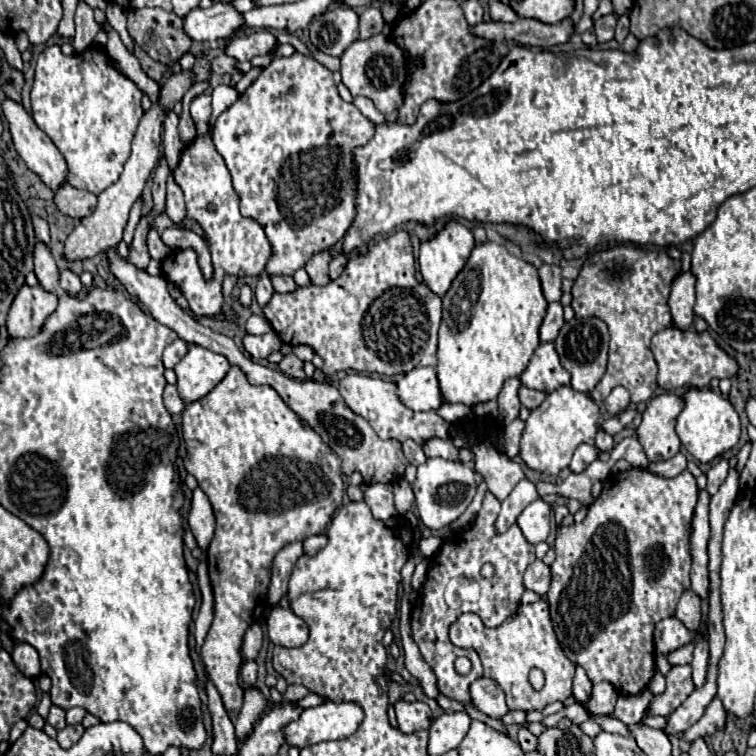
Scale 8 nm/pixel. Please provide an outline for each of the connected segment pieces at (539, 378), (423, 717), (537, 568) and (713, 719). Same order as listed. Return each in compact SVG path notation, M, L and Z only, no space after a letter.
M541 342L535 350L527 370L521 374L521 382L527 388L541 390L541 392L553 392L561 386L567 386L571 380L569 372L559 364L559 356L553 348L553 344Z
M399 700L399 702L395 702L395 712L397 712L397 728L403 734L413 734L417 730L427 730L433 722L431 710L425 702Z
M535 560L533 564L529 564L523 576L523 584L527 590L533 590L539 596L545 596L549 590L549 582L551 582L549 566L545 566L541 560Z
M713 698L711 704L705 708L705 714L697 720L697 724L693 724L689 730L685 730L679 738L685 742L693 742L699 736L707 736L707 734L711 736L713 732L725 728L725 718L727 718L727 712L725 712L721 700Z

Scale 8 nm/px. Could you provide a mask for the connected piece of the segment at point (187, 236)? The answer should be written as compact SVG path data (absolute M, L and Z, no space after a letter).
M169 228L169 230L163 230L161 234L161 240L169 246L169 248L193 248L197 250L199 254L199 264L201 264L201 270L203 274L209 278L213 268L211 268L211 254L209 254L209 248L207 244L191 230L179 230L179 228Z

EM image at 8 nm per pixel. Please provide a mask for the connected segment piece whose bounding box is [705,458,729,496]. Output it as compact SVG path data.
M725 458L717 460L717 462L709 468L709 472L707 472L707 488L705 488L705 490L709 492L709 496L713 496L713 492L717 492L717 488L725 482L727 470L729 470L729 462L727 462Z

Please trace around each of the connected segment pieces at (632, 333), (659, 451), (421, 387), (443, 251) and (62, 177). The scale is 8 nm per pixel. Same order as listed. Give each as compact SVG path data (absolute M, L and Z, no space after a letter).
M625 244L597 252L581 266L581 272L571 288L573 312L577 318L601 318L611 334L607 372L591 392L595 402L603 402L615 386L625 386L631 392L631 402L635 404L647 402L657 390L657 364L649 344L653 334L671 328L667 298L679 268L681 262L667 256L665 250Z
M671 392L661 394L647 404L643 420L637 428L637 436L651 462L669 460L679 452L681 440L675 432L675 420L679 412L681 396Z
M415 368L407 372L399 382L397 382L397 396L399 400L415 410L437 410L443 404L439 382L435 368Z
M451 220L433 240L423 242L421 244L421 252L419 252L419 272L423 276L425 286L433 294L445 296L445 292L451 288L451 282L455 280L455 276L465 266L465 262L467 262L473 246L475 246L475 242L473 242L471 230L467 230L463 224L459 224L455 220Z
M5 98L5 100L3 100L3 114L5 114L7 122L9 122L9 132L11 132L11 136L13 136L15 148L17 148L19 156L27 162L27 166L29 166L35 174L39 174L41 180L43 180L51 190L55 190L55 188L59 188L61 184L65 184L65 182L67 182L67 164L65 164L63 156L61 156L61 152L55 148L55 144L51 142L51 138L49 138L43 130L37 128L37 124L35 124L33 118L25 112L25 108L23 108L19 102L15 102L15 100L11 100L11 98Z

